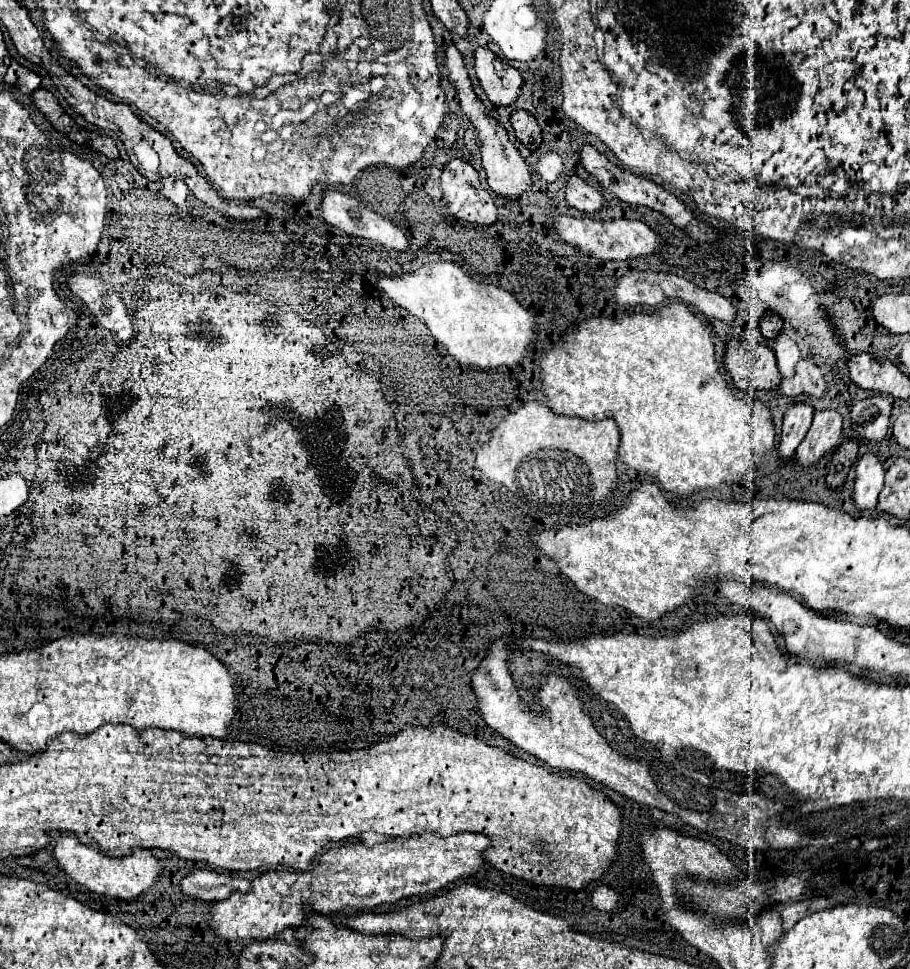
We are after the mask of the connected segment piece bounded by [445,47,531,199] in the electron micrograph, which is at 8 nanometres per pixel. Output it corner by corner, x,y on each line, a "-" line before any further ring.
447,47
445,53
445,67
449,71
449,81
453,83
453,87
459,93
461,99
461,109
463,113
475,123
477,127
477,137
481,139
481,155
483,155
483,167
487,173
487,185
507,197
507,199
521,199
525,193
531,191
531,167
527,165
527,161
523,159
523,155
519,153
519,149
511,143
511,139
507,137
507,131
499,125
497,119
491,119
483,107
483,103
477,103
477,97
473,93
473,87
469,83
469,75
467,69
463,67
463,55
459,53
457,47

